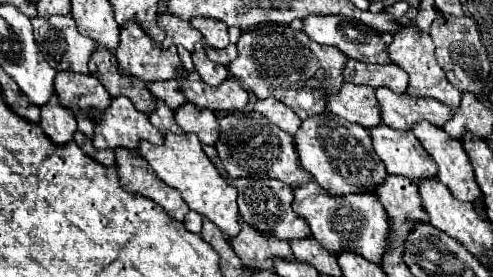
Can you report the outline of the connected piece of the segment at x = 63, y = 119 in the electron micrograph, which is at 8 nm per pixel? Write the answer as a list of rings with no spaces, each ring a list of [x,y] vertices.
[[[54,95],[50,99],[50,103],[42,107],[40,127],[50,137],[50,141],[54,141],[56,145],[64,145],[64,143],[70,143],[74,139],[76,119],[72,117],[72,113],[66,107],[62,107],[58,103],[58,97]]]

